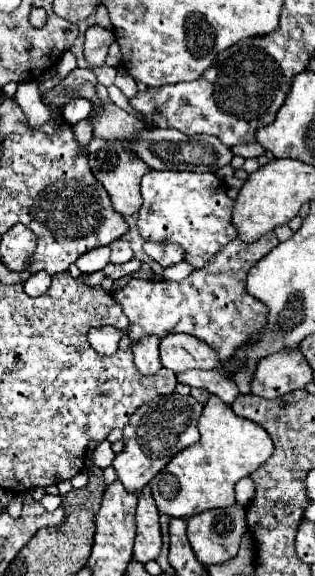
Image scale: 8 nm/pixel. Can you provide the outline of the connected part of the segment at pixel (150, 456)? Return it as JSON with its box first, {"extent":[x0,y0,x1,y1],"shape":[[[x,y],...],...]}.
{"extent":[112,395,202,491],"shape":[[[170,395],[170,401],[148,401],[124,427],[124,451],[114,457],[112,467],[128,491],[140,491],[182,449],[200,441],[198,419],[202,405],[192,395]]]}

